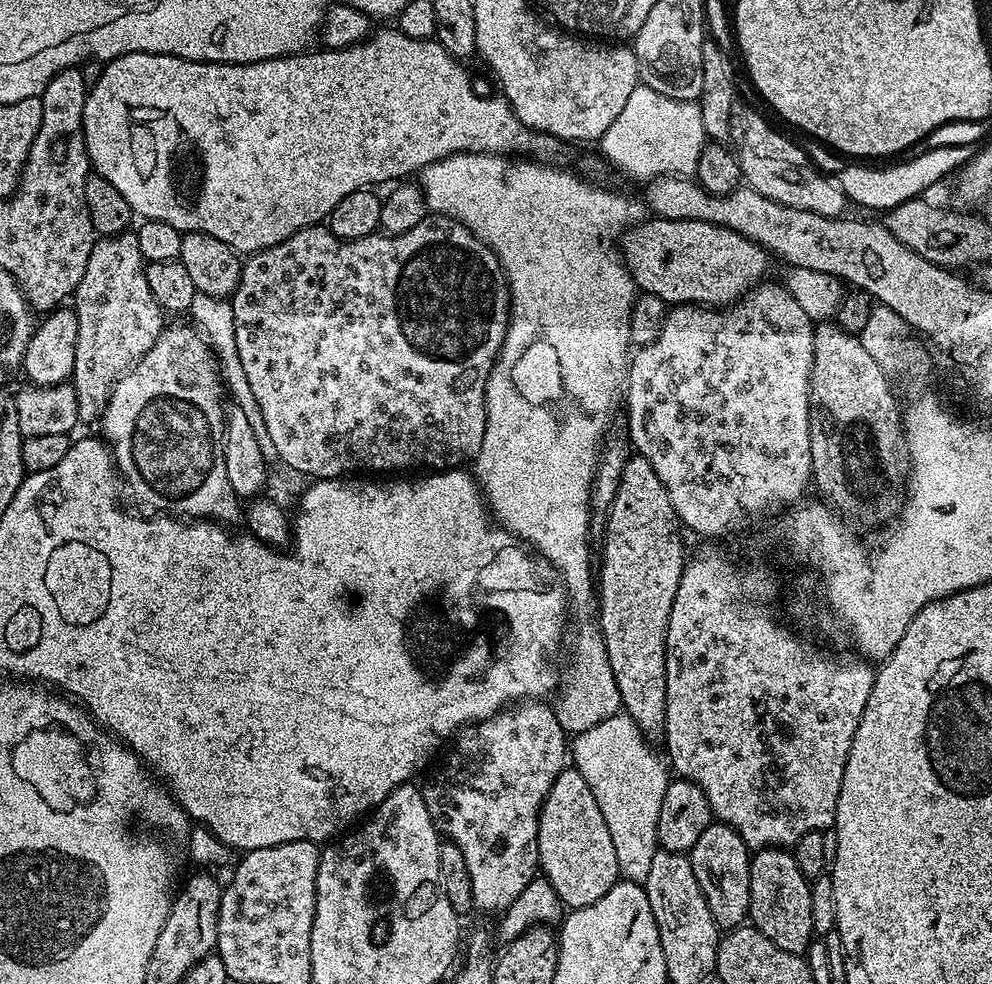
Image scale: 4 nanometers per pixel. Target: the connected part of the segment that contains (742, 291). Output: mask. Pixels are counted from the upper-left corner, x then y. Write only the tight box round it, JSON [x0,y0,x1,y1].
[622,218,770,306]

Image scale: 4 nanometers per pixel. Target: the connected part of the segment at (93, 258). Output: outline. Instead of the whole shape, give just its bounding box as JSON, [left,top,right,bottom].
[70,233,163,423]

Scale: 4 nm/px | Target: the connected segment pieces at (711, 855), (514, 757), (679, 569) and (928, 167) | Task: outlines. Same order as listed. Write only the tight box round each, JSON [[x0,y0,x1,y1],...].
[[690,822,750,930],[422,698,566,914],[598,454,686,732],[838,145,976,212]]

